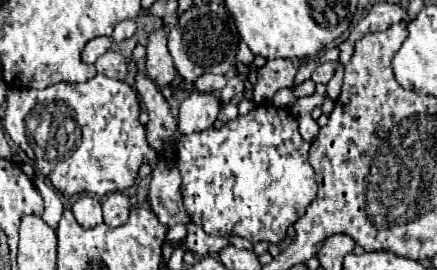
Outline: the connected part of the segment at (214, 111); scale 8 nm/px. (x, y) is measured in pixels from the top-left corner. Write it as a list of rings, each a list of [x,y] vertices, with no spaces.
[[[193,91],[179,107],[177,129],[183,135],[209,129],[221,111],[221,101],[215,93]]]

